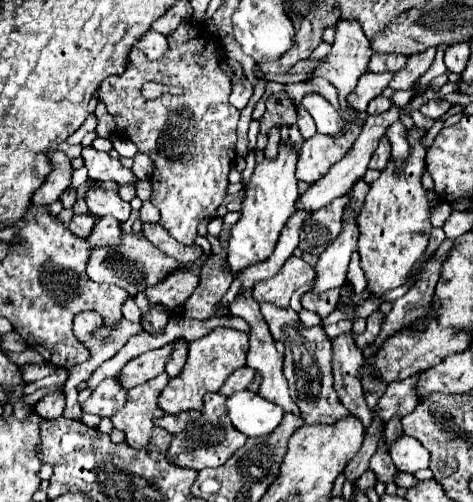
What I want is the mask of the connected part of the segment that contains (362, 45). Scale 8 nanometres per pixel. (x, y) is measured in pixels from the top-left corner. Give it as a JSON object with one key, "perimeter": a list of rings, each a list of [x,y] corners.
{"perimeter":[[[339,20],[337,22],[337,34],[335,34],[335,42],[333,42],[333,50],[329,52],[329,56],[325,58],[325,62],[321,64],[321,68],[317,68],[317,72],[311,74],[281,74],[276,75],[272,73],[263,74],[255,65],[254,72],[258,77],[265,79],[266,81],[275,81],[282,84],[289,84],[289,82],[303,82],[303,80],[311,80],[312,77],[327,78],[337,90],[339,90],[339,106],[343,112],[347,114],[361,114],[359,110],[351,108],[349,102],[347,102],[347,96],[353,92],[353,88],[357,86],[357,80],[359,76],[363,76],[367,72],[367,66],[369,66],[369,58],[371,58],[373,50],[371,50],[371,44],[369,44],[369,38],[365,38],[365,34],[361,32],[359,24],[357,22],[349,22],[349,20]]]}

